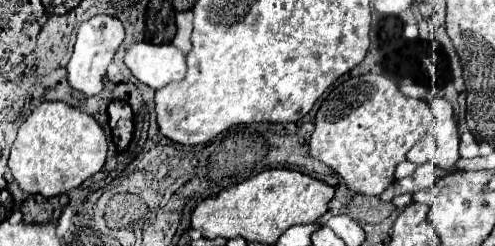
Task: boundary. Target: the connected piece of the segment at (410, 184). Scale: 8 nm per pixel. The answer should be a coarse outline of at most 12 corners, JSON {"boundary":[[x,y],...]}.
{"boundary":[[433,161],[415,169],[407,179],[389,185],[379,199],[391,201],[401,193],[431,187],[447,171]]}

